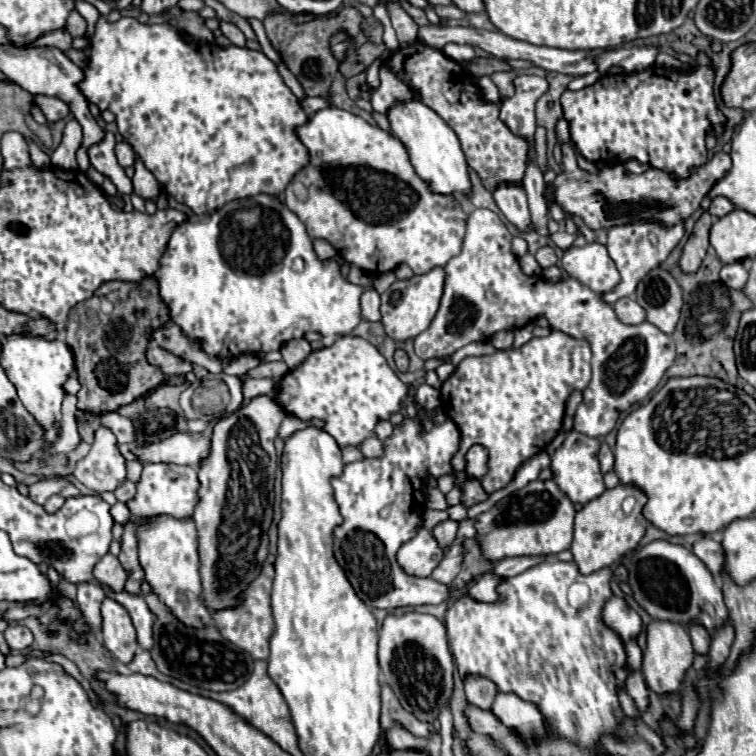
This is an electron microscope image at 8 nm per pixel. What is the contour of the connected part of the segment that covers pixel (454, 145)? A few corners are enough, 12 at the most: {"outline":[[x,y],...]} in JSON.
{"outline":[[419,100],[387,112],[431,192],[471,194],[459,138]]}

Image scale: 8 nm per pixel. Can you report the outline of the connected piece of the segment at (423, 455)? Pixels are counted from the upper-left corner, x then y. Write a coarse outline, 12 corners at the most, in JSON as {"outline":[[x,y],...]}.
{"outline":[[421,412],[379,458],[331,478],[333,554],[369,608],[439,604],[397,550],[421,528],[427,478],[453,472],[459,430]]}

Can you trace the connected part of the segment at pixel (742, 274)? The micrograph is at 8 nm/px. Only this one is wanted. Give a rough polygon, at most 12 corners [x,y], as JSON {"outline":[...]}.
{"outline":[[741,262],[725,264],[721,280],[735,290],[747,284],[749,272]]}

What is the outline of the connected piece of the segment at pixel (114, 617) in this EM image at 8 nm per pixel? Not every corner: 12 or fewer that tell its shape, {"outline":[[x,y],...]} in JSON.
{"outline":[[105,598],[103,646],[129,664],[139,644],[127,610]]}

